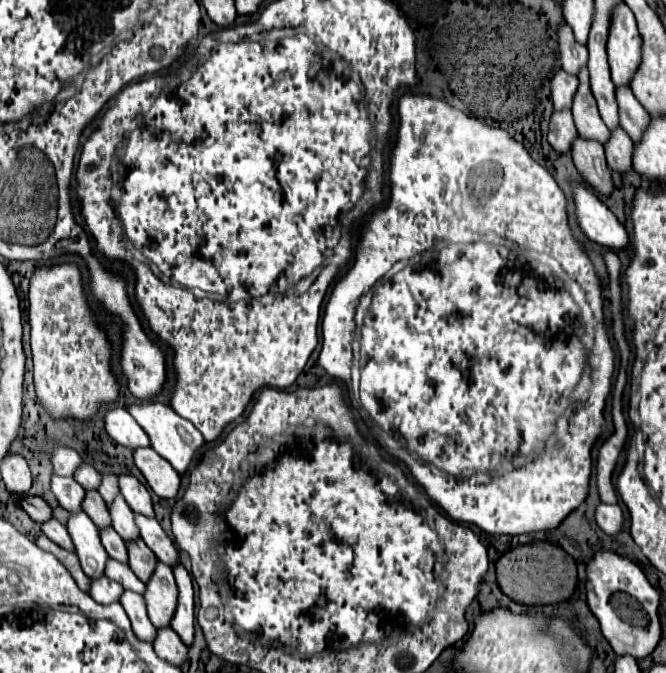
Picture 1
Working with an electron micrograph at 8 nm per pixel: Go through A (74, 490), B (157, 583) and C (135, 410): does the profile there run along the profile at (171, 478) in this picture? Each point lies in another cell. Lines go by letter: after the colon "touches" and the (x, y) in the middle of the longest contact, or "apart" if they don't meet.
A: apart
B: apart
C: touches (165, 459)

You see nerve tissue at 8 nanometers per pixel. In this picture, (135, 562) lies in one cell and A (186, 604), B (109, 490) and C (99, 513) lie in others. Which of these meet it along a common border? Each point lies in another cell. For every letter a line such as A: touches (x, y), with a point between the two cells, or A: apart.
A: apart
B: apart
C: apart

